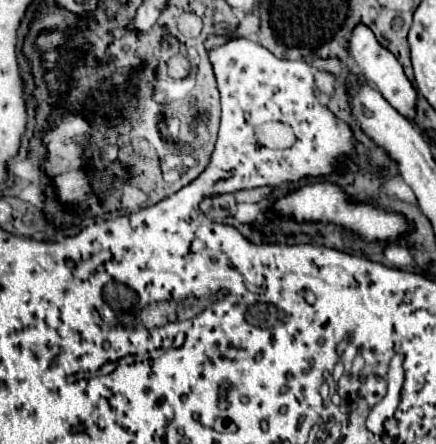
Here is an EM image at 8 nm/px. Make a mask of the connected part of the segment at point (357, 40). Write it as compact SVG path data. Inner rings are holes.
M356 26L356 28L354 28L354 34L352 34L352 38L350 38L350 54L352 54L352 58L356 60L358 70L366 76L366 80L372 82L372 84L378 88L378 92L380 92L400 114L404 114L406 118L414 118L414 114L416 114L416 90L414 90L414 86L410 84L410 80L404 76L402 64L394 58L394 54L390 54L386 48L382 48L382 46L376 42L376 38L374 38L374 34L372 34L370 28L366 28L366 26Z

